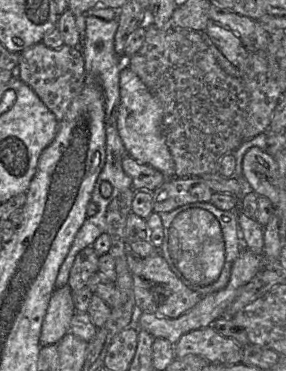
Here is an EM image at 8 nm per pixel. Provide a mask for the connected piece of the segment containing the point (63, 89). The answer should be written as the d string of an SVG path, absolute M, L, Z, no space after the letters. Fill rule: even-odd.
M37 43L19 54L19 67L19 79L38 95L59 122L63 119L70 104L80 94L86 83L85 60L79 47L63 45L59 49L51 49L43 43Z

